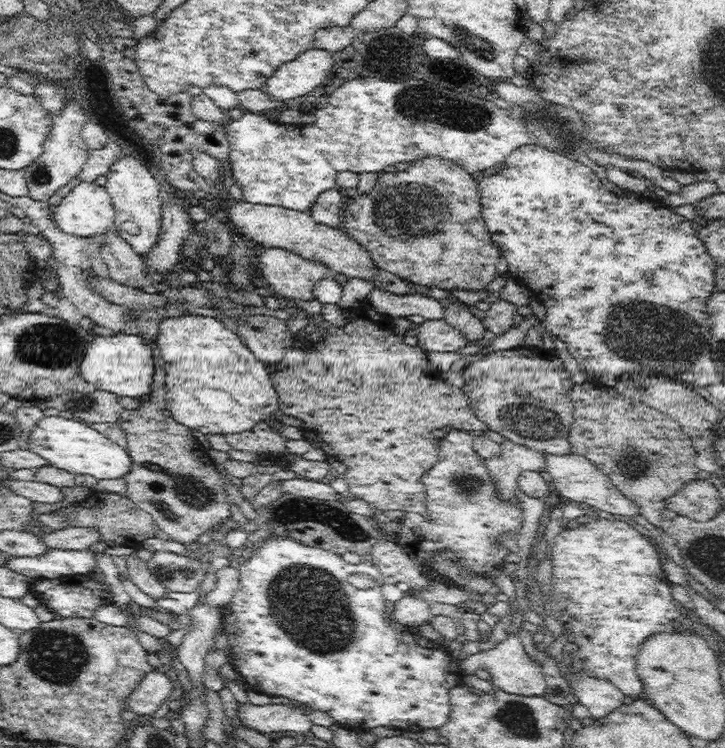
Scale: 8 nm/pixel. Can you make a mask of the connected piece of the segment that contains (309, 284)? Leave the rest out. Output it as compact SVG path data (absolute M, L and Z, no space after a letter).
M267 248L257 259L256 268L260 268L262 276L279 297L289 301L314 300L313 288L317 282L329 276L330 269L321 262L310 262L297 254L282 248Z

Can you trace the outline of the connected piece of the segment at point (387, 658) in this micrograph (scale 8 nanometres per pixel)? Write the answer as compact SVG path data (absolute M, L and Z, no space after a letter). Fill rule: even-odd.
M270 536L264 540L264 544L246 562L239 566L240 590L234 594L232 602L221 610L225 633L231 654L228 656L231 665L238 671L239 678L250 687L251 690L271 696L285 696L299 703L310 705L314 709L327 712L335 722L339 722L356 731L370 730L376 726L390 726L402 731L419 732L428 728L440 728L448 722L449 714L452 712L450 704L451 688L462 683L466 674L462 671L460 660L454 658L441 642L434 642L422 636L422 632L415 626L400 625L394 620L391 605L387 603L382 595L384 577L376 568L376 565L368 558L362 558L358 564L350 564L344 560L342 555L332 554L318 548L308 548L302 542L292 542L290 538L281 536ZM355 572L369 574L376 581L376 586L369 589L358 589L348 582L348 577Z

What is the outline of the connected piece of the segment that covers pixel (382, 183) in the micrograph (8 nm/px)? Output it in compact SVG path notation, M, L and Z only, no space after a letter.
M428 156L428 158L420 158L414 160L411 166L404 171L388 173L381 172L375 187L368 193L359 194L356 198L345 200L344 207L342 208L342 224L345 224L344 230L354 237L364 249L368 249L372 261L376 263L378 269L392 272L400 278L413 282L416 284L423 284L428 288L442 288L452 291L453 289L466 289L466 290L482 290L494 280L498 275L496 264L501 254L494 247L490 231L485 225L483 214L481 213L480 202L480 189L479 182L477 182L470 173L466 172L461 166L454 164L452 161L440 158L439 156Z

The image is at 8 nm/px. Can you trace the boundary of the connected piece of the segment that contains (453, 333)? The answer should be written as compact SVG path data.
M428 319L418 329L418 347L425 352L458 352L469 344L464 334L461 334L456 328L453 328L446 319Z

